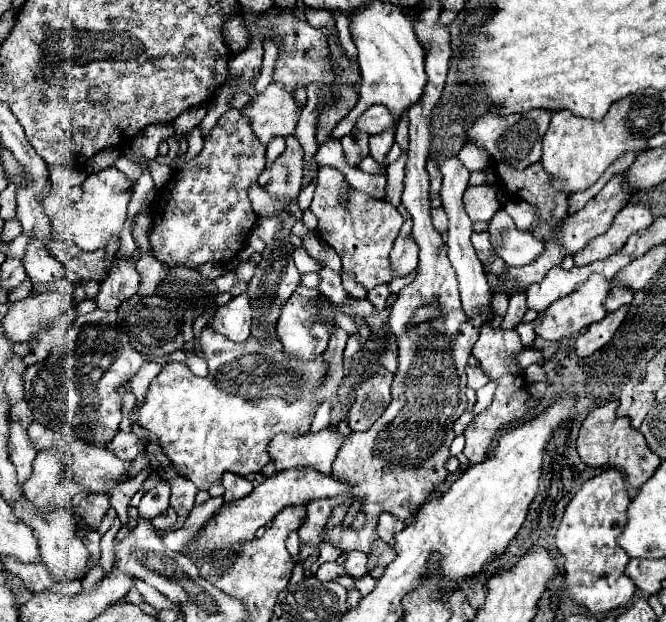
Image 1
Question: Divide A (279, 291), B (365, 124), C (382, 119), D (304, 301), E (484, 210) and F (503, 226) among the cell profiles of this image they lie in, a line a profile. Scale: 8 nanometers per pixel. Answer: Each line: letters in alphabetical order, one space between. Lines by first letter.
A
B C
D
E
F

